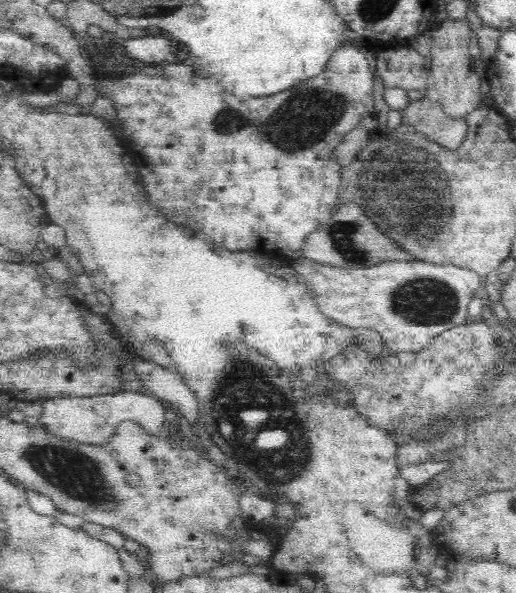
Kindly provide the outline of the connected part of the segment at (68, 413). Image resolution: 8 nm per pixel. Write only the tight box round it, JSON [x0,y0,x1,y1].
[39,391,166,444]

